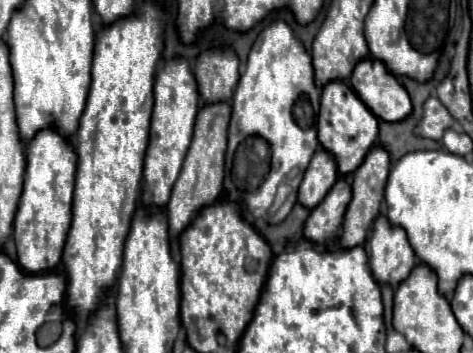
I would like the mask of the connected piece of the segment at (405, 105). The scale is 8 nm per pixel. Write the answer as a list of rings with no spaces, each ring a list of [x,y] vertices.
[[[373,57],[359,61],[349,81],[357,97],[375,117],[387,123],[399,123],[411,115],[413,107],[405,87],[385,71],[381,61]]]

